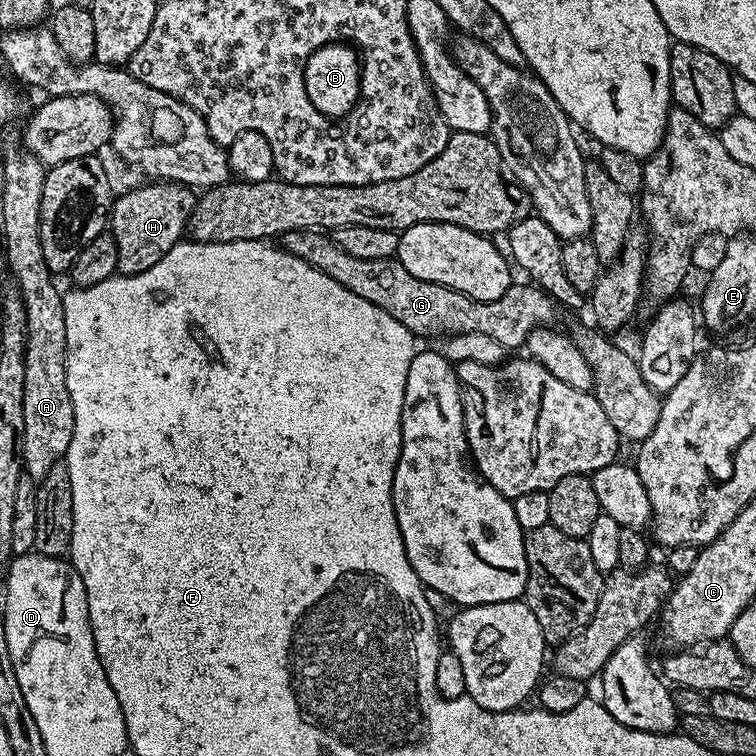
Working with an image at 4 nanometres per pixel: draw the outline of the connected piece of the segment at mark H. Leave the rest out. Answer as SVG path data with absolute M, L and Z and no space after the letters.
M144 182L141 188L132 188L115 197L112 201L110 217L110 231L114 242L118 246L117 273L122 276L142 274L142 270L150 270L158 258L162 258L175 245L185 239L188 219L196 205L197 193L187 184L173 184L171 182Z

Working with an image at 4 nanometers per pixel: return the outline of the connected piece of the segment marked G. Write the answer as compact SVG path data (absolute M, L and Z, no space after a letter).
M320 230L288 232L282 238L282 246L290 254L310 262L310 266L322 270L322 274L334 278L334 282L346 286L346 290L358 294L358 298L366 298L366 302L374 302L374 306L386 310L386 314L398 318L398 322L402 322L406 330L410 330L413 335L420 338L423 338L427 332L437 332L437 337L440 338L462 334L487 334L489 338L494 338L494 342L502 342L505 349L512 350L519 344L521 347L535 328L546 328L557 323L555 321L556 311L558 311L556 301L543 288L537 288L528 282L523 282L524 284L514 282L506 290L506 294L502 294L500 300L482 302L458 290L450 290L450 286L438 286L438 282L422 282L422 278L414 278L414 274L410 274L410 270L406 270L406 266L402 266L395 258L390 260L354 258L354 254L346 254L346 250L342 250L342 246L338 246L331 235Z

